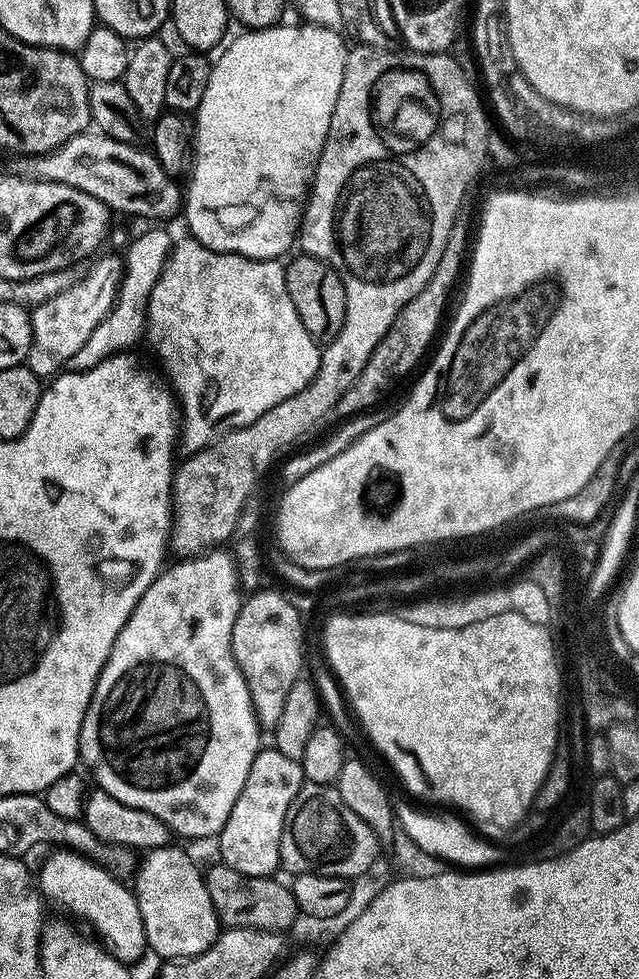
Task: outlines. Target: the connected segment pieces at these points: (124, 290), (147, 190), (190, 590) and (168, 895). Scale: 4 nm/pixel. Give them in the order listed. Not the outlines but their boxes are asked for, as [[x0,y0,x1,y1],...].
[[67,226,174,372],[11,130,182,222],[80,550,262,840],[134,846,222,961]]

